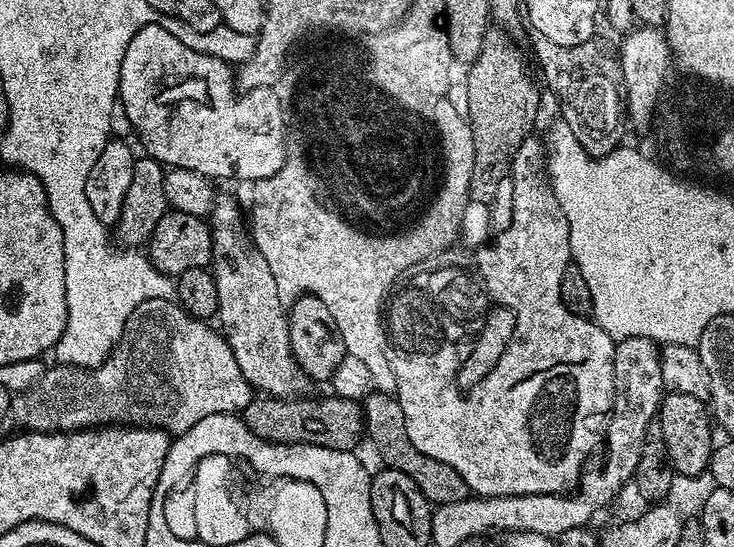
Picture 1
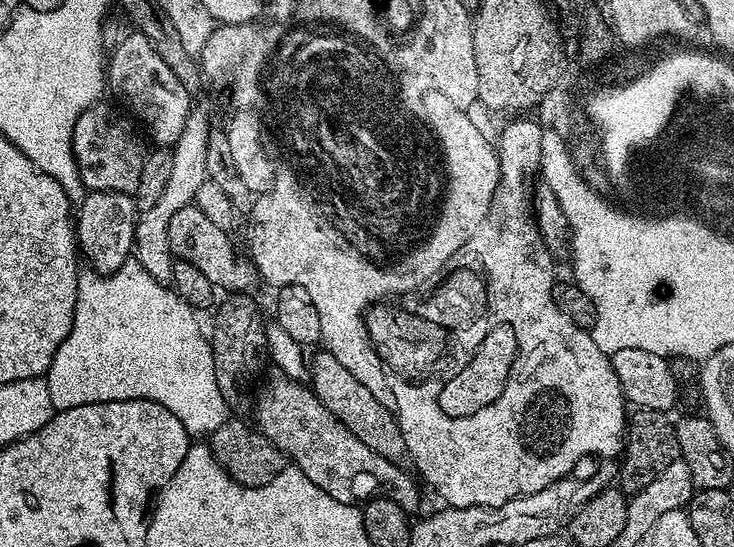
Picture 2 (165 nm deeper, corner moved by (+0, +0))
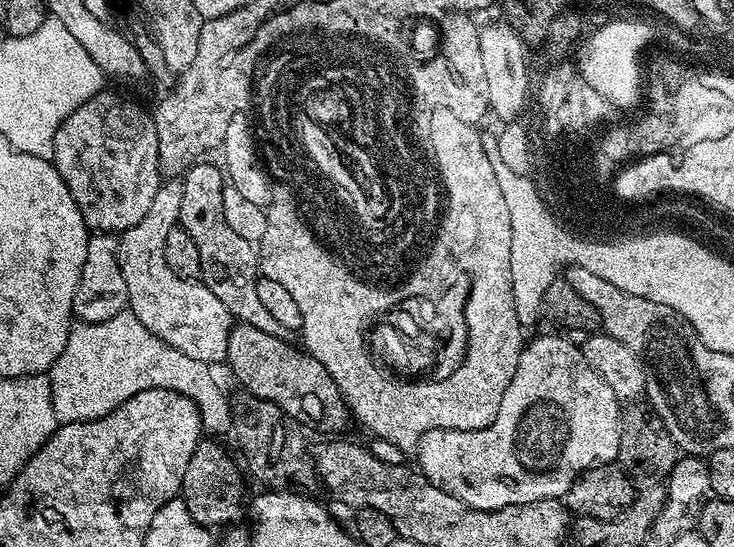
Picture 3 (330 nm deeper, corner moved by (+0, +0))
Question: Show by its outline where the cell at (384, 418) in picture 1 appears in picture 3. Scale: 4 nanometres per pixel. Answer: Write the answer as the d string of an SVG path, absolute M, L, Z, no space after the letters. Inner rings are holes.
M233 323L228 339L227 367L232 367L236 380L244 384L251 396L274 402L284 411L285 417L304 424L313 424L328 434L340 434L350 422L348 404L341 396L330 370L318 362L303 347L295 348L292 342L274 338L266 330L258 330L249 324Z

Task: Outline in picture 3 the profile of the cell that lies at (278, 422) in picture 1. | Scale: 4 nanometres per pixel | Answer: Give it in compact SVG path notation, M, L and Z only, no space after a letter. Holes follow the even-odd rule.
M216 438L201 439L194 454L190 454L182 489L184 505L188 507L193 518L209 530L216 530L219 524L231 525L235 521L232 519L240 512L240 503L244 500L245 473L242 468L240 473L235 458L220 444L223 443Z

